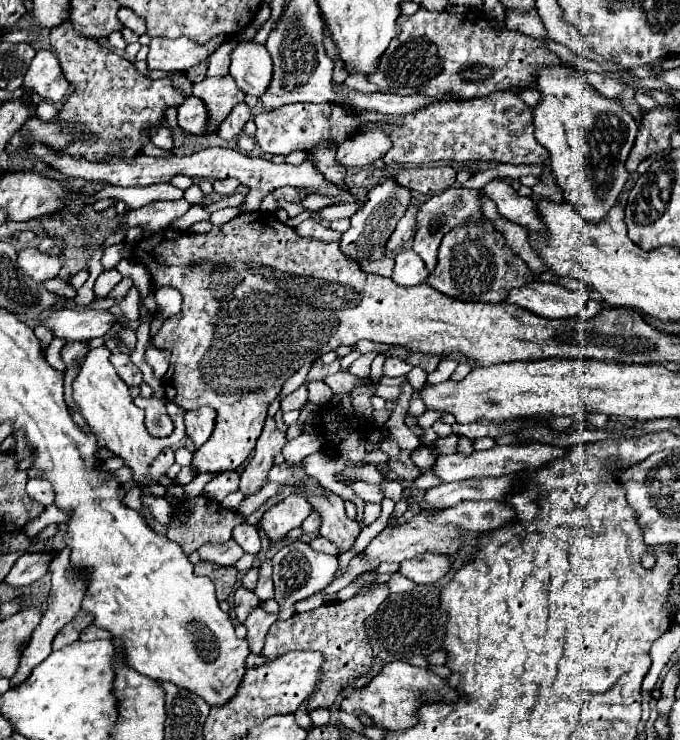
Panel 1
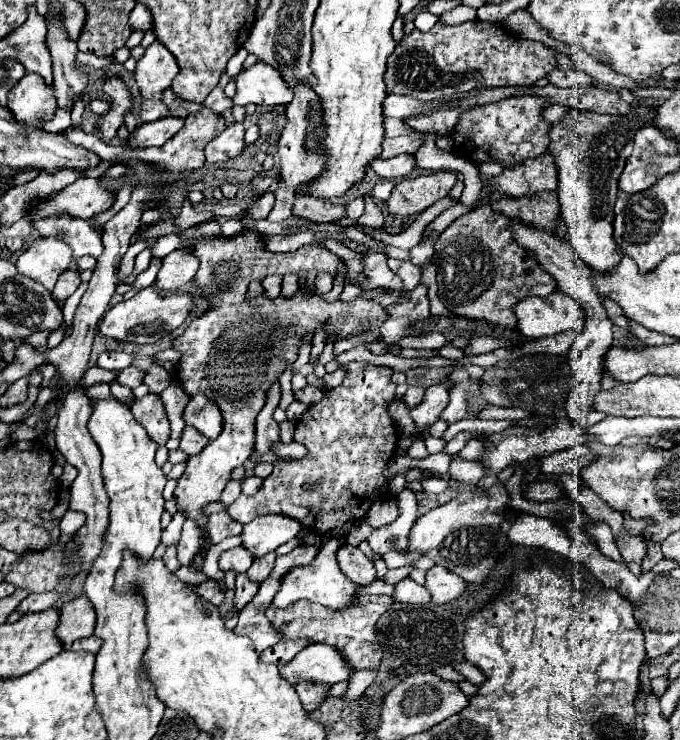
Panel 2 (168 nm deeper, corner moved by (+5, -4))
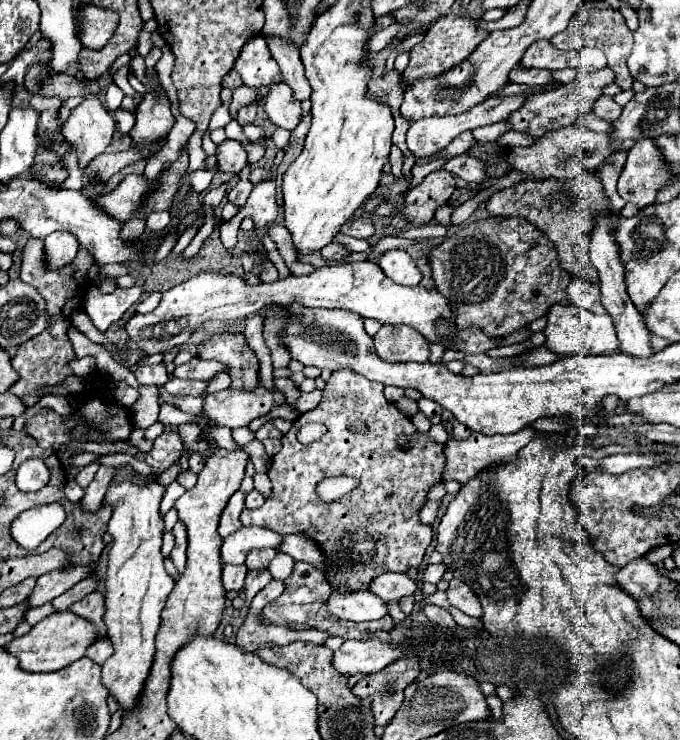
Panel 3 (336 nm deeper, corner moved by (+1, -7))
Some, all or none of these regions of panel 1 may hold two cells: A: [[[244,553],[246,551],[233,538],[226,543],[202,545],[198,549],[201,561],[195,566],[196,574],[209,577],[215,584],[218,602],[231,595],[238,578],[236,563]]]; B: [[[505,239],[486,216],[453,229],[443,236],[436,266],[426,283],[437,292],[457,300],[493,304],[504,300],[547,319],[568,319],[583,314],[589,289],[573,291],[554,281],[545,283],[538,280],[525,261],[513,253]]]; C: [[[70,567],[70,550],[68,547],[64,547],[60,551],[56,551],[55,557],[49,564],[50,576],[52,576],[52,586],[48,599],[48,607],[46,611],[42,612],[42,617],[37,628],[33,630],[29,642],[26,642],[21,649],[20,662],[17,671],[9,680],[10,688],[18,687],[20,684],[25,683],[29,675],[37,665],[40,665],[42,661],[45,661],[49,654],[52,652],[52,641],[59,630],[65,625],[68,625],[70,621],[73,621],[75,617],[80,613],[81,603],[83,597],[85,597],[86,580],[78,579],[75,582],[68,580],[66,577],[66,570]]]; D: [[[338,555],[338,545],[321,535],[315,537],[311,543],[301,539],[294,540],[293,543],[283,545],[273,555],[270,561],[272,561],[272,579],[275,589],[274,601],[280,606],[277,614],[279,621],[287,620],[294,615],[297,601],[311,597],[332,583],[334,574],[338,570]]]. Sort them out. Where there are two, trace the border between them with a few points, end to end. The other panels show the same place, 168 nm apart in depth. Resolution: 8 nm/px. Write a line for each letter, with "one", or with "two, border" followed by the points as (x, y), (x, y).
A: two, border (201, 561), (205, 560), (225, 566), (235, 566)
B: two, border (537, 280), (535, 279), (513, 288), (504, 300)
C: one
D: two, border (309, 544), (317, 550), (337, 556)

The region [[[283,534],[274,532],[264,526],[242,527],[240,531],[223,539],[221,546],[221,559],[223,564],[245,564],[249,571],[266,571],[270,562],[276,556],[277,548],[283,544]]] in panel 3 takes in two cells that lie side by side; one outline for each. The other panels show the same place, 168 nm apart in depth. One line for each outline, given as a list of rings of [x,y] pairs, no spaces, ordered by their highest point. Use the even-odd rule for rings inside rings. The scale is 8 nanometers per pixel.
[[[264,526],[242,527],[240,531],[223,539],[221,559],[223,564],[245,564],[251,550],[262,548],[277,549],[283,544],[283,534]]]
[[[273,548],[251,550],[246,557],[245,566],[249,568],[249,571],[266,571],[276,553],[277,549]]]

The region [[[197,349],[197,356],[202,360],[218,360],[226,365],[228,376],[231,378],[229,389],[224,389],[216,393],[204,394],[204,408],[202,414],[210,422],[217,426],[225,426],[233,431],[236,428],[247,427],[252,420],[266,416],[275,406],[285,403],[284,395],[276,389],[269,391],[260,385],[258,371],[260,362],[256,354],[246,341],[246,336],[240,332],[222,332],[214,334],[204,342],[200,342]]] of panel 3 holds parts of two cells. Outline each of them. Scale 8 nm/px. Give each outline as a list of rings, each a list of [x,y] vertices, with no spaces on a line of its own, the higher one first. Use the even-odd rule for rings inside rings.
[[[222,332],[214,334],[200,342],[197,356],[202,360],[218,360],[226,365],[231,378],[229,389],[256,390],[260,385],[258,371],[260,362],[240,332]]]
[[[258,385],[256,390],[224,389],[204,394],[202,414],[217,426],[233,431],[247,427],[252,420],[266,416],[275,406],[285,403],[284,395],[276,389],[269,391]]]

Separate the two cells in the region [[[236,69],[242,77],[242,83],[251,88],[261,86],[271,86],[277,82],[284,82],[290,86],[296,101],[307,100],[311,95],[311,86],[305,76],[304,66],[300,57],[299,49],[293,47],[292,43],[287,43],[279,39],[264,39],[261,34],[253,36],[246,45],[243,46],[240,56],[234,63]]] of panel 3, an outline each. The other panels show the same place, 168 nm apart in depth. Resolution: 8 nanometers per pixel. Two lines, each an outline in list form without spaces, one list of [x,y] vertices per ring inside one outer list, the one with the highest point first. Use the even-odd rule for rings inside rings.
[[[256,34],[243,46],[233,69],[240,73],[242,83],[251,88],[269,87],[281,81],[280,68],[272,57],[267,39],[261,34]]]
[[[267,39],[272,57],[281,72],[281,81],[290,86],[296,101],[307,100],[311,95],[311,86],[305,76],[299,49],[279,39]]]

